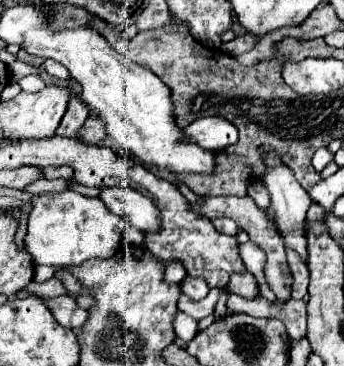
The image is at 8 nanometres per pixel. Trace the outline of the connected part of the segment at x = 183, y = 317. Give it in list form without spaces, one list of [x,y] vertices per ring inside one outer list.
[[[176,311],[172,325],[174,325],[176,335],[178,335],[184,343],[192,341],[192,339],[194,339],[194,335],[198,333],[198,327],[196,327],[196,325],[198,325],[198,321],[196,321],[196,319],[192,319],[190,315],[182,313],[182,311]]]

